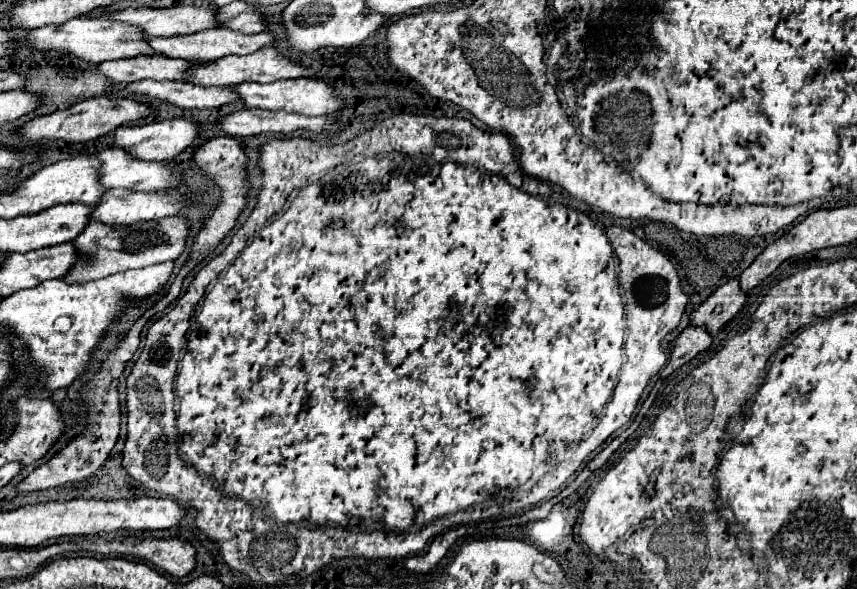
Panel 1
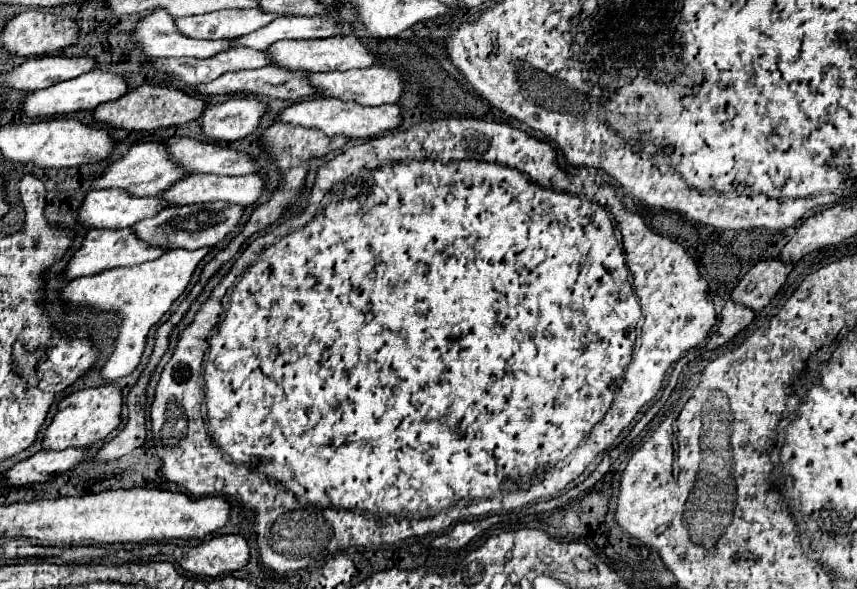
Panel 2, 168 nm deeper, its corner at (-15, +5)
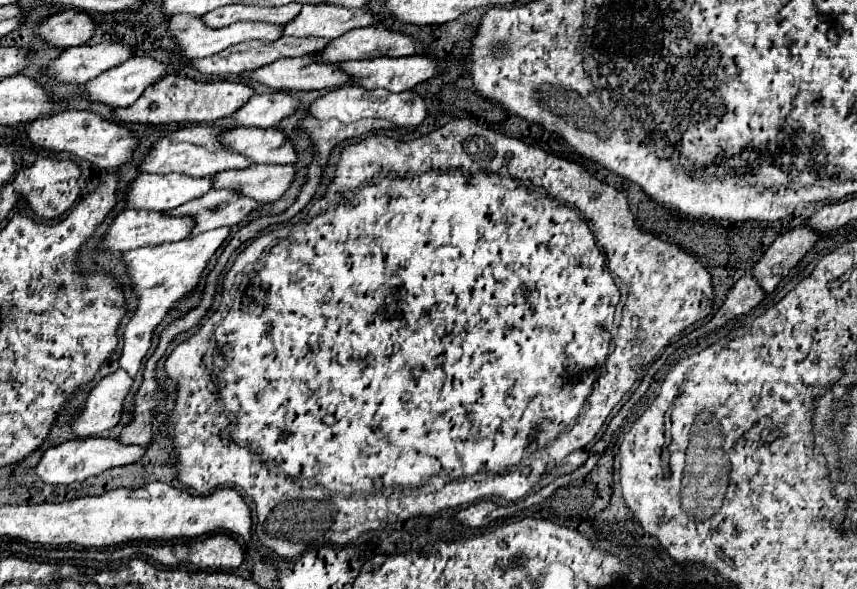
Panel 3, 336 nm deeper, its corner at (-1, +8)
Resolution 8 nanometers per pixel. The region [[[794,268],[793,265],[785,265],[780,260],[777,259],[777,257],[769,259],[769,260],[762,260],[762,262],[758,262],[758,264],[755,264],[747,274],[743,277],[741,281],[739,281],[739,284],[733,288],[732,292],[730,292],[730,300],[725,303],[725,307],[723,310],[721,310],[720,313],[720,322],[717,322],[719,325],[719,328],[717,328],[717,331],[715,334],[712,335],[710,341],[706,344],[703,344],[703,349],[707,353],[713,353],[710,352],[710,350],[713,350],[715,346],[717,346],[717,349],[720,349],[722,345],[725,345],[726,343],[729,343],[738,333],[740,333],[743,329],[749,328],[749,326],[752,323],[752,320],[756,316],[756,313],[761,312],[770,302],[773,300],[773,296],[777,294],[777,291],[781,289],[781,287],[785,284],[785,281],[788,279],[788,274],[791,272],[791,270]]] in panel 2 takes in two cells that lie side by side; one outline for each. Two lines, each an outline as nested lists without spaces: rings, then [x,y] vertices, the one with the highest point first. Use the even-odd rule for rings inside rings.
[[[777,257],[755,264],[730,292],[730,300],[753,312],[766,308],[785,284],[793,265],[785,265]]]
[[[732,300],[725,303],[725,307],[720,313],[720,322],[717,322],[719,328],[715,334],[712,335],[710,341],[703,344],[703,349],[707,353],[713,350],[715,346],[720,349],[722,345],[729,343],[738,333],[743,329],[749,328],[752,320],[756,316],[756,312],[750,310],[750,308],[745,308],[745,306],[740,306],[740,304],[735,304]]]

